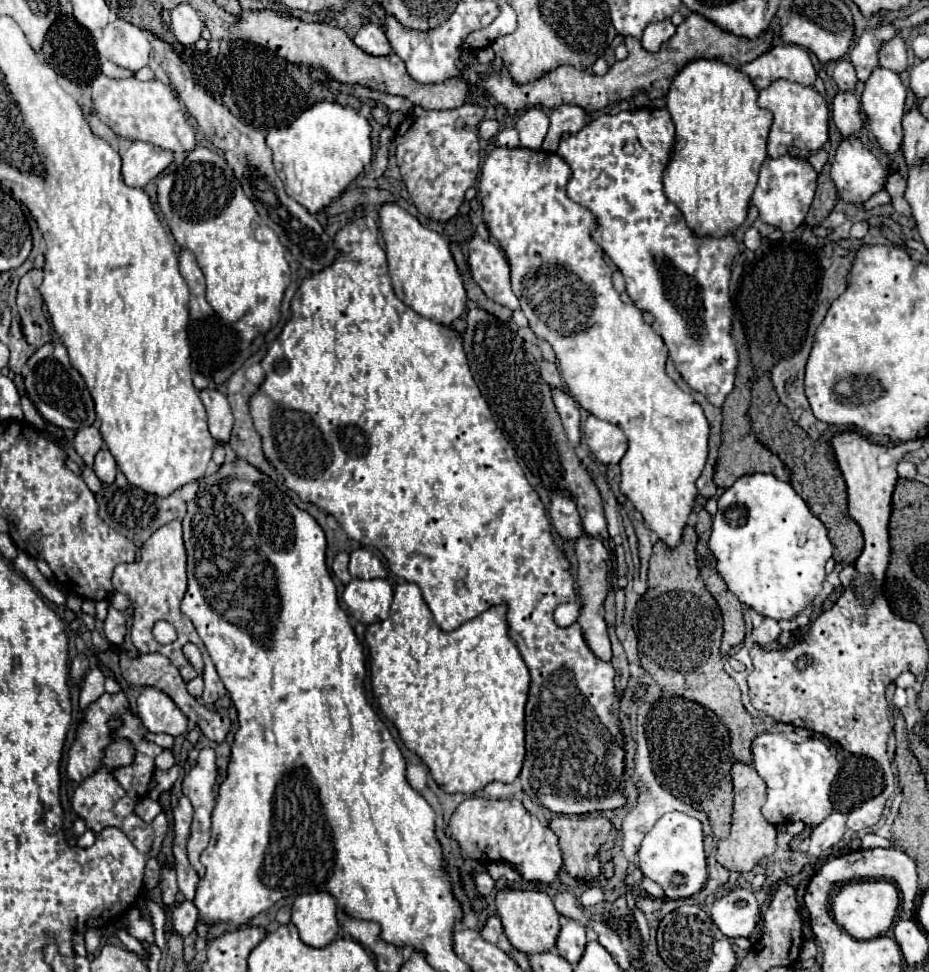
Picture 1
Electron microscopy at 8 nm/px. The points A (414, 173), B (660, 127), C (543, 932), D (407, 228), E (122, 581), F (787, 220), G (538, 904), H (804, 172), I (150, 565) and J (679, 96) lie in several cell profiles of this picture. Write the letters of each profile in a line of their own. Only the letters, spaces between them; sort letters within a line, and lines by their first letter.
A
B
C G
D
E I
F H
J

